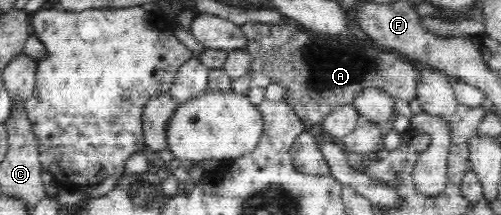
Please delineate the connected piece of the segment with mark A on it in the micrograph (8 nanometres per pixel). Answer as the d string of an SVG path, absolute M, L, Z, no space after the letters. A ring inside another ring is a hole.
M288 20L287 24L268 24L262 22L248 22L240 25L242 32L246 34L248 43L245 50L252 55L253 60L250 63L249 70L254 72L262 72L270 77L271 83L282 85L287 90L284 101L291 105L299 119L309 131L316 131L322 127L326 117L332 111L336 111L342 105L353 104L354 99L358 97L364 89L380 89L396 99L411 102L416 98L417 86L419 83L418 75L423 71L422 66L418 66L412 61L404 61L399 54L385 52L378 46L371 48L362 47L362 55L360 55L360 47L358 45L342 45L337 42L335 37L329 37L319 32L306 31L297 23Z

